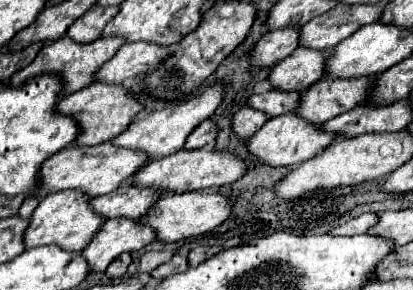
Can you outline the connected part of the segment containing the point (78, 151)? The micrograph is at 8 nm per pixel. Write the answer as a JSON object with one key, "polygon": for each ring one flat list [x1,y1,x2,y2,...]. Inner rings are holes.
{"polygon":[[103,142,97,146,69,146,51,158,47,158,41,166,41,188,35,196,47,196,49,192,81,188,89,196,103,196,107,192,117,190,123,182,133,178,133,174,149,160,145,152,117,148,111,142]]}

